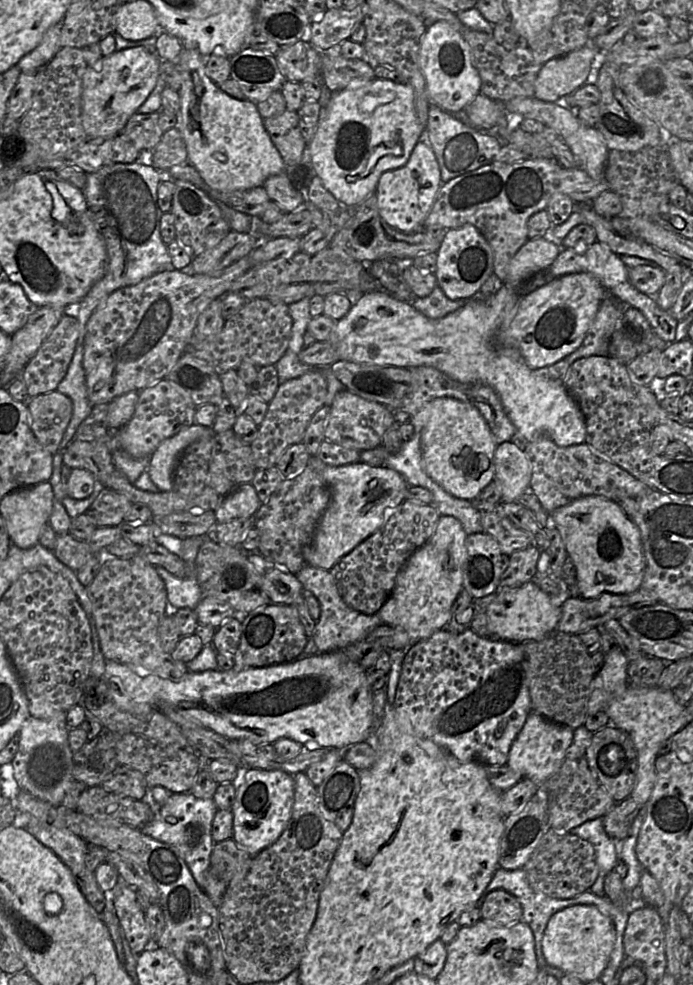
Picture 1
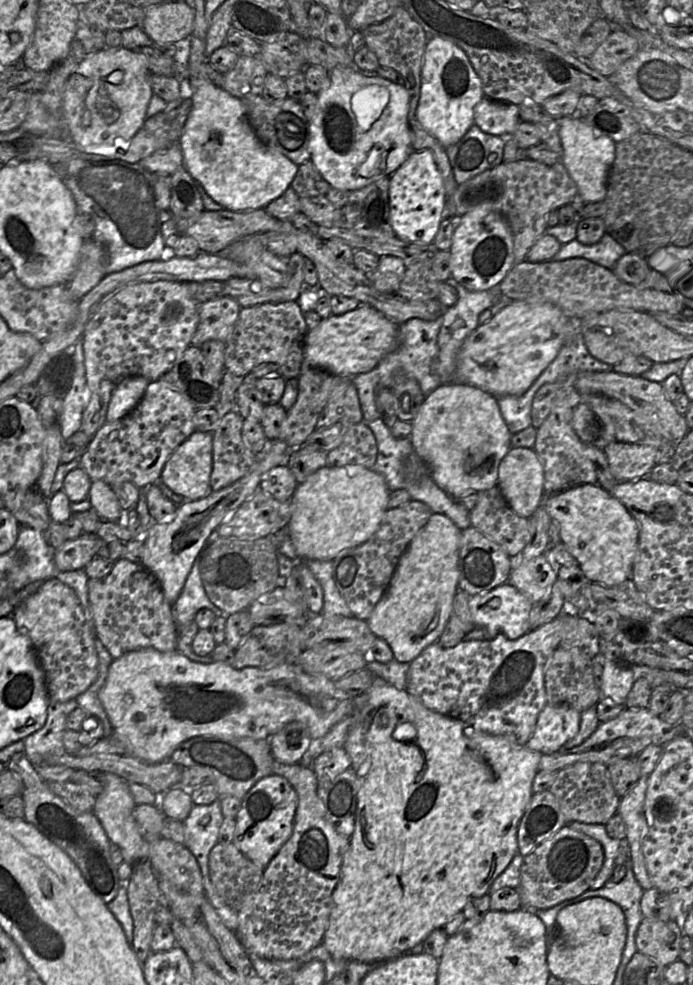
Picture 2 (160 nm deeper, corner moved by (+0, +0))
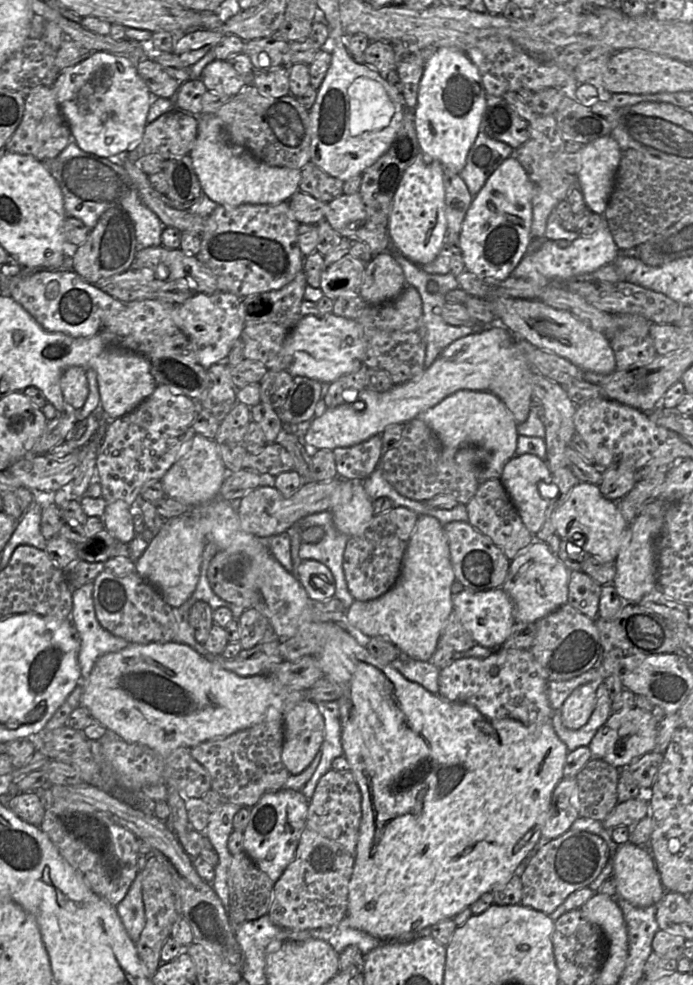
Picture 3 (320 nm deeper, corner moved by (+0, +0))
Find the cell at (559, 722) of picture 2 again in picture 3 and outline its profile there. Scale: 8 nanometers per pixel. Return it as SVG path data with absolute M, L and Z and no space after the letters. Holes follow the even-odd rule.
M601 680L593 681L576 688L559 709L562 724L571 730L583 727L596 706L596 691Z

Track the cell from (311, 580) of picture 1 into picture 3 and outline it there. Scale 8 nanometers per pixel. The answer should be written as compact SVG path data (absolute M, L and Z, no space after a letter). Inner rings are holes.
M330 510L308 515L299 520L301 530L312 526L324 529L324 536L318 543L305 543L301 539L299 557L301 560L316 560L327 566L335 579L334 597L339 599L348 610L354 598L350 594L343 572L343 555L349 536L339 532L333 523Z

